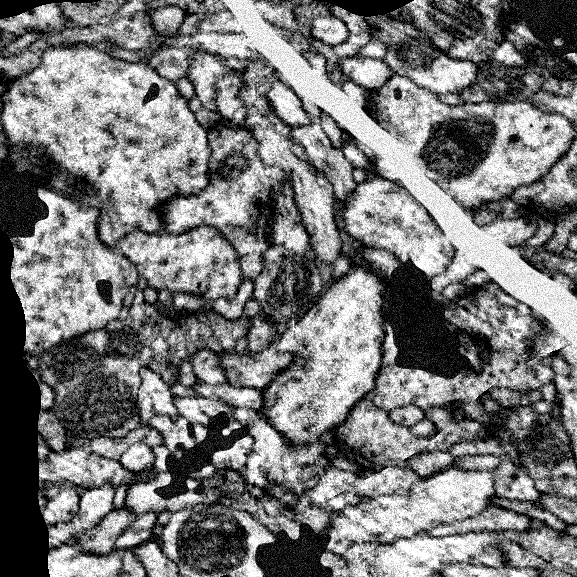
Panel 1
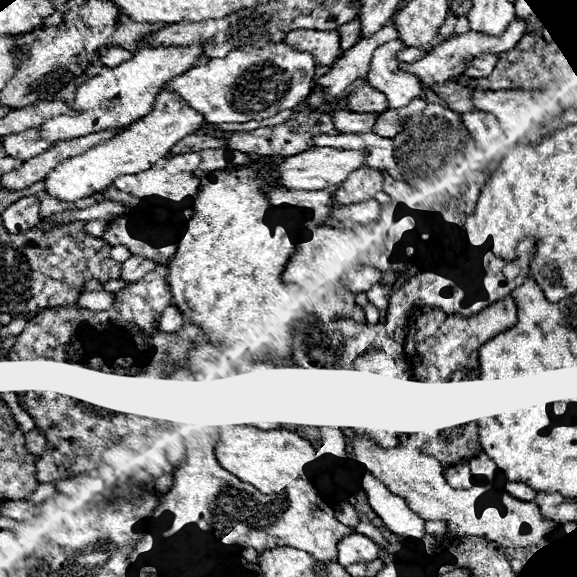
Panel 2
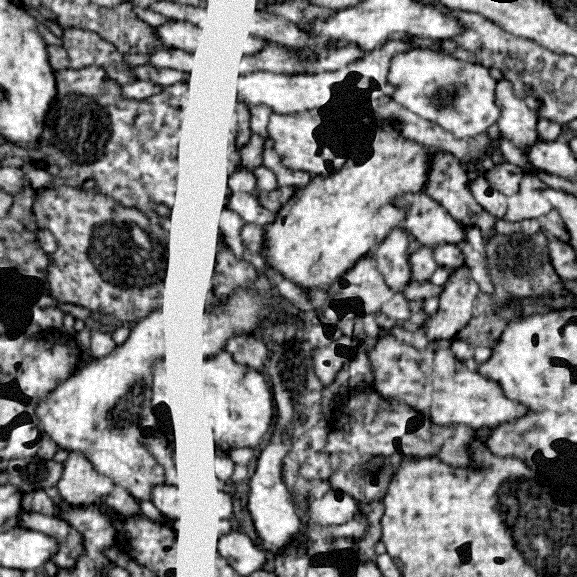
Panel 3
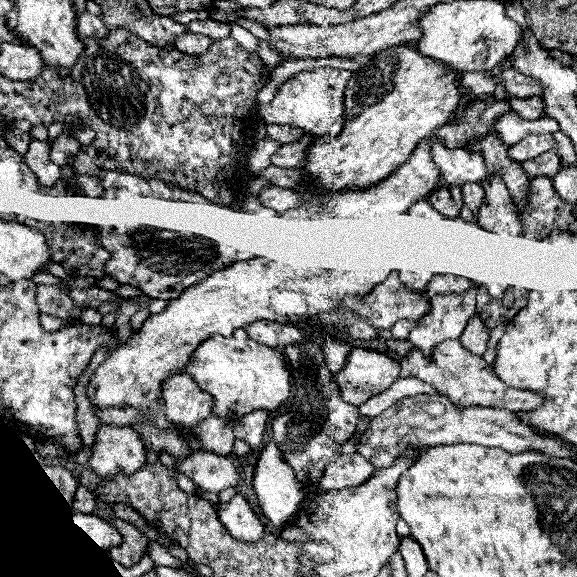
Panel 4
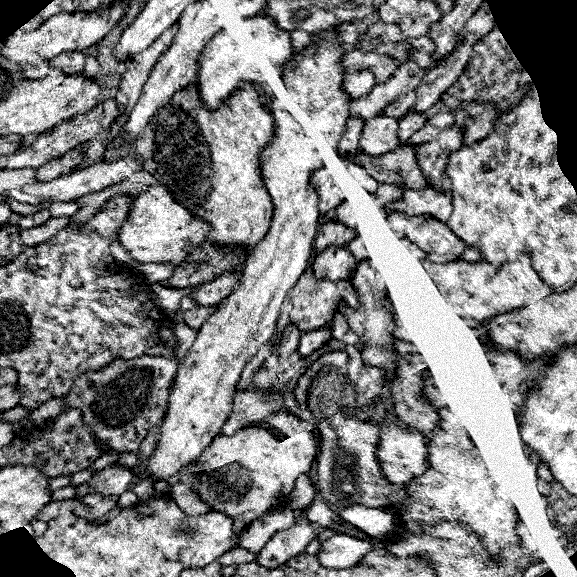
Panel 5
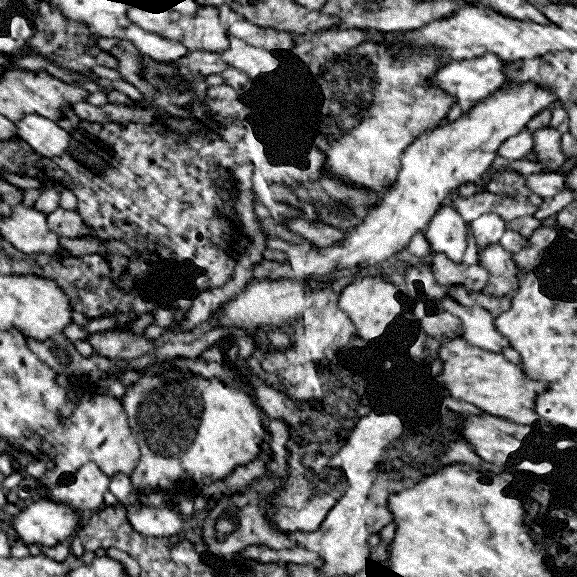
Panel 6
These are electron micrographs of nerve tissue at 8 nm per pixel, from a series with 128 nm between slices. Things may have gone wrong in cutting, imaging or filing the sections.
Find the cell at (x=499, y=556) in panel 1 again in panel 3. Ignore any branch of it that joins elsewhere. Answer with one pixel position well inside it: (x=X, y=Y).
(x=176, y=34)

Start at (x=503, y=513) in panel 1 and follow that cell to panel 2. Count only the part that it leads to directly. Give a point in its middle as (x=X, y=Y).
(x=32, y=171)

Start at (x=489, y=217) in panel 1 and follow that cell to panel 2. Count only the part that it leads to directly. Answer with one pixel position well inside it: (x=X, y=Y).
(x=178, y=452)

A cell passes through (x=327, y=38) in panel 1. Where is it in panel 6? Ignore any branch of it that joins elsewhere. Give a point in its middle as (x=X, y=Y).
(x=185, y=553)

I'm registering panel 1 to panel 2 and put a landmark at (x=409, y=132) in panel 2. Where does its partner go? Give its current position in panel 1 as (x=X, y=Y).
(x=114, y=423)

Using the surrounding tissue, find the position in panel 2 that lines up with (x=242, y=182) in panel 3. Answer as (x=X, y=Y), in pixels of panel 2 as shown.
(x=129, y=249)

